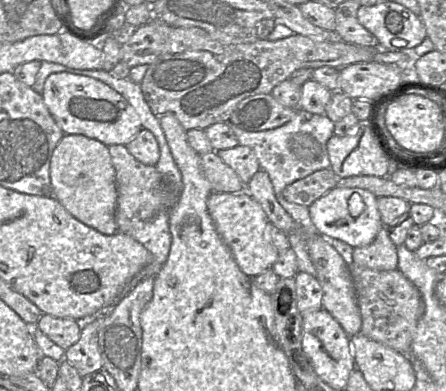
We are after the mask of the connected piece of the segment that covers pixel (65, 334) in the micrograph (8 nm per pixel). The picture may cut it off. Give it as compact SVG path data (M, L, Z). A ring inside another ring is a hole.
M42 314L35 327L56 345L66 350L79 340L82 322L71 318L57 318Z

